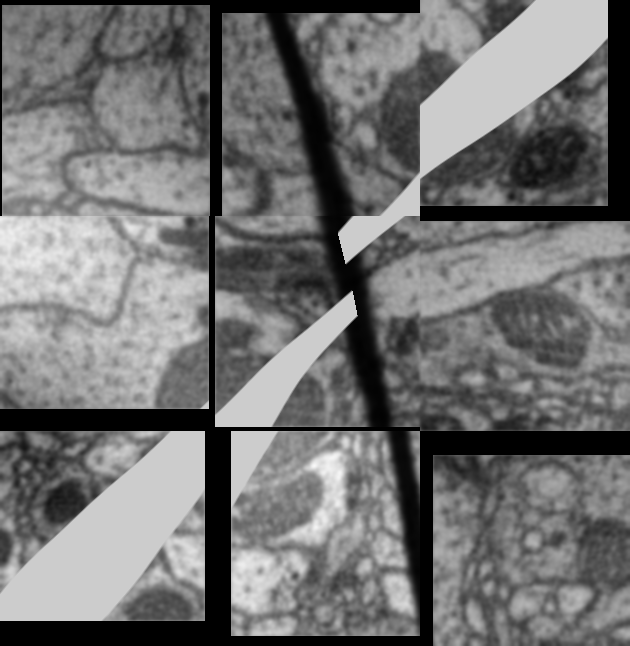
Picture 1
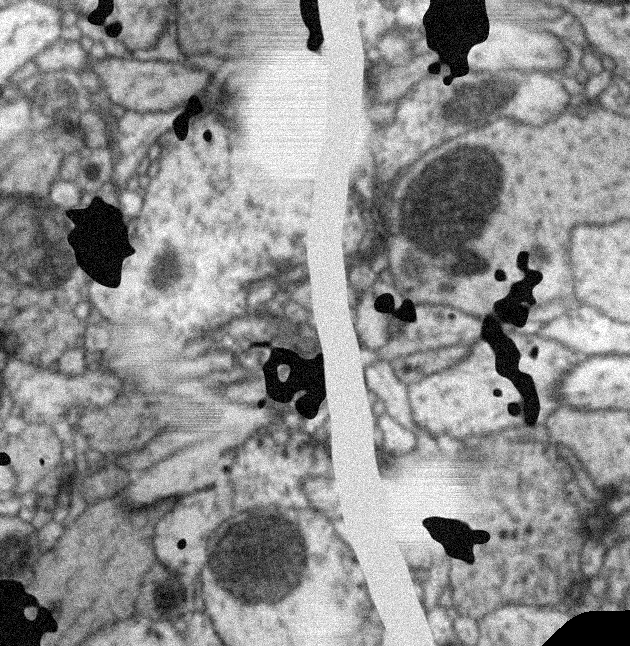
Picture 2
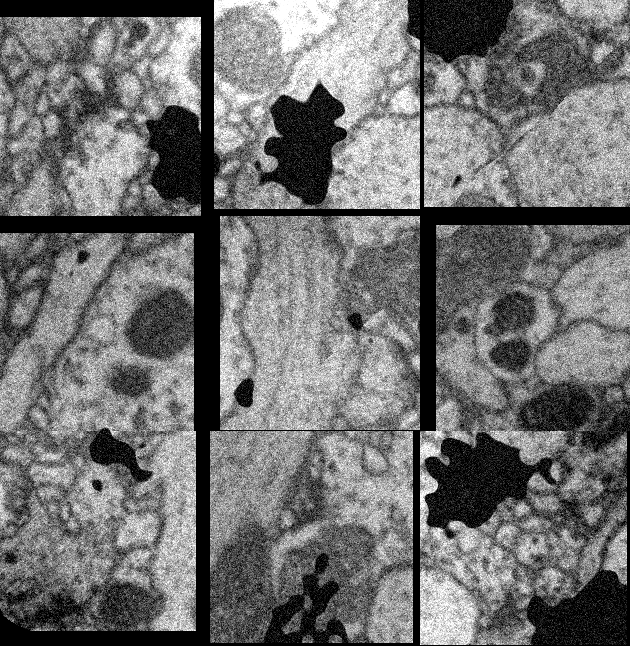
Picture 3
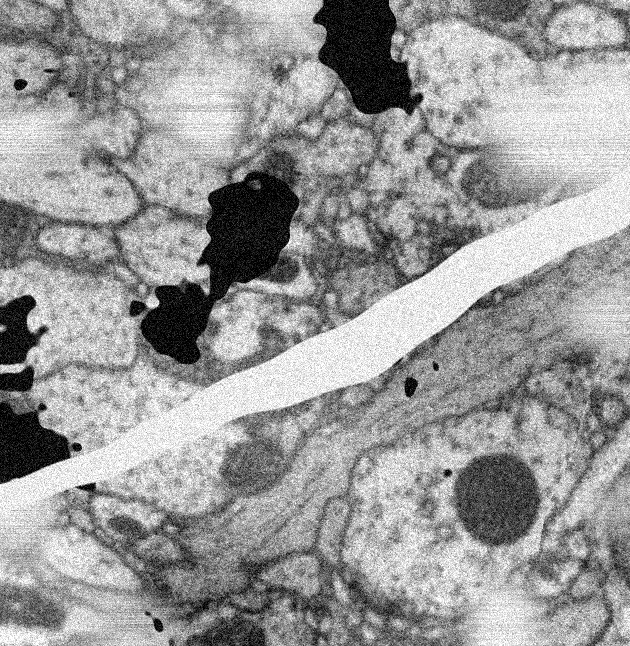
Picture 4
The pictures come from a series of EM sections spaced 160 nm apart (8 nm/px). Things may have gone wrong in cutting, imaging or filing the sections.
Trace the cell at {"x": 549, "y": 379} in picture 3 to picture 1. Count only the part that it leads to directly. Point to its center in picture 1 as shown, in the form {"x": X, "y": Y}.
{"x": 143, "y": 103}

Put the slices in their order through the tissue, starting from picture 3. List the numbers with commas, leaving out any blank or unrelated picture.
3, 4, 2, 1

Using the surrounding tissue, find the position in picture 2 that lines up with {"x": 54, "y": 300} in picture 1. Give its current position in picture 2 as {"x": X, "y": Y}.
{"x": 629, "y": 234}

